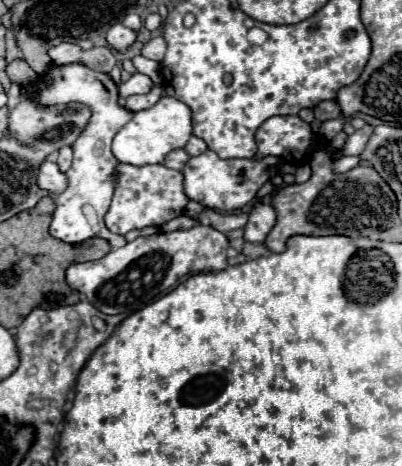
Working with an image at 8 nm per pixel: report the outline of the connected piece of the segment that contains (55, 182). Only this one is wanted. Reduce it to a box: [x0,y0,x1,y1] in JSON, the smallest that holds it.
[38,161,68,195]

